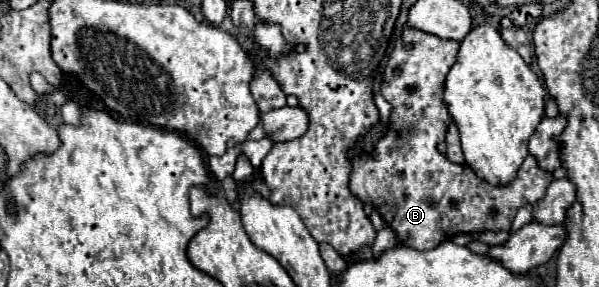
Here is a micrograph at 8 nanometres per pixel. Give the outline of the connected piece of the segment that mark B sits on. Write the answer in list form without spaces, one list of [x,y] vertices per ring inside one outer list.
[[[404,27],[402,35],[398,37],[388,65],[384,69],[380,81],[380,93],[392,105],[388,131],[382,135],[370,155],[352,159],[352,173],[350,173],[350,191],[354,197],[360,197],[362,203],[372,205],[384,223],[398,235],[400,245],[412,249],[434,249],[440,241],[450,239],[458,233],[484,233],[484,231],[508,231],[516,211],[526,203],[536,203],[544,197],[544,175],[546,187],[552,181],[552,173],[546,173],[538,167],[534,155],[528,155],[516,175],[516,179],[508,185],[490,185],[474,175],[468,165],[456,165],[446,159],[446,155],[438,153],[438,143],[444,141],[446,129],[452,123],[452,115],[444,103],[444,79],[450,67],[456,63],[460,43],[444,41],[432,33]]]

